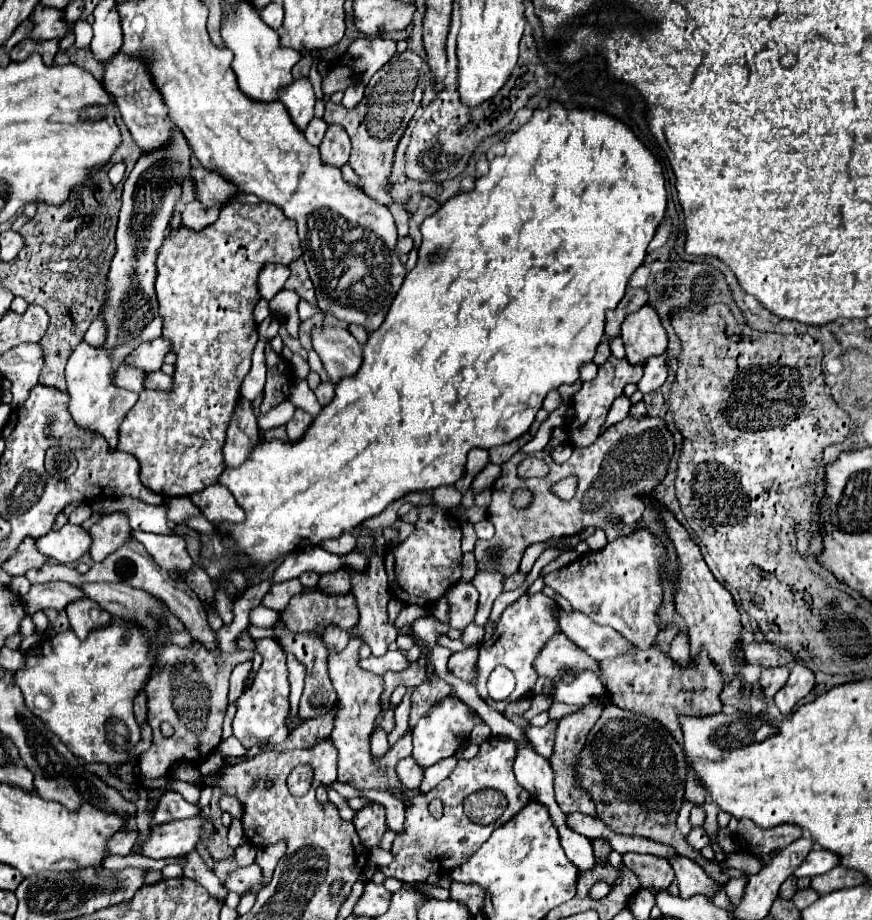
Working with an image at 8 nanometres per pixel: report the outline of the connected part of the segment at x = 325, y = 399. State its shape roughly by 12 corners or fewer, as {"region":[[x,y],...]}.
{"region":[[322,382],[314,390],[322,406],[334,398],[334,384]]}

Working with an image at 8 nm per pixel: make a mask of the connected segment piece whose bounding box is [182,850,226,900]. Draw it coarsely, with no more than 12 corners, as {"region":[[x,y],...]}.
{"region":[[196,850],[182,870],[212,896],[226,898],[226,888]]}

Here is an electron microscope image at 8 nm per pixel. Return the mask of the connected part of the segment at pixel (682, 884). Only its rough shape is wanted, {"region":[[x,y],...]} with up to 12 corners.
{"region":[[686,856],[668,858],[680,898],[704,894],[712,900],[720,888]]}

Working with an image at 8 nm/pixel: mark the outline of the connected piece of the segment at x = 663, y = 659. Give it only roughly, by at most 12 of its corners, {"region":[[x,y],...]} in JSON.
{"region":[[658,648],[598,662],[608,698],[658,720],[722,712],[722,674],[702,650]]}

